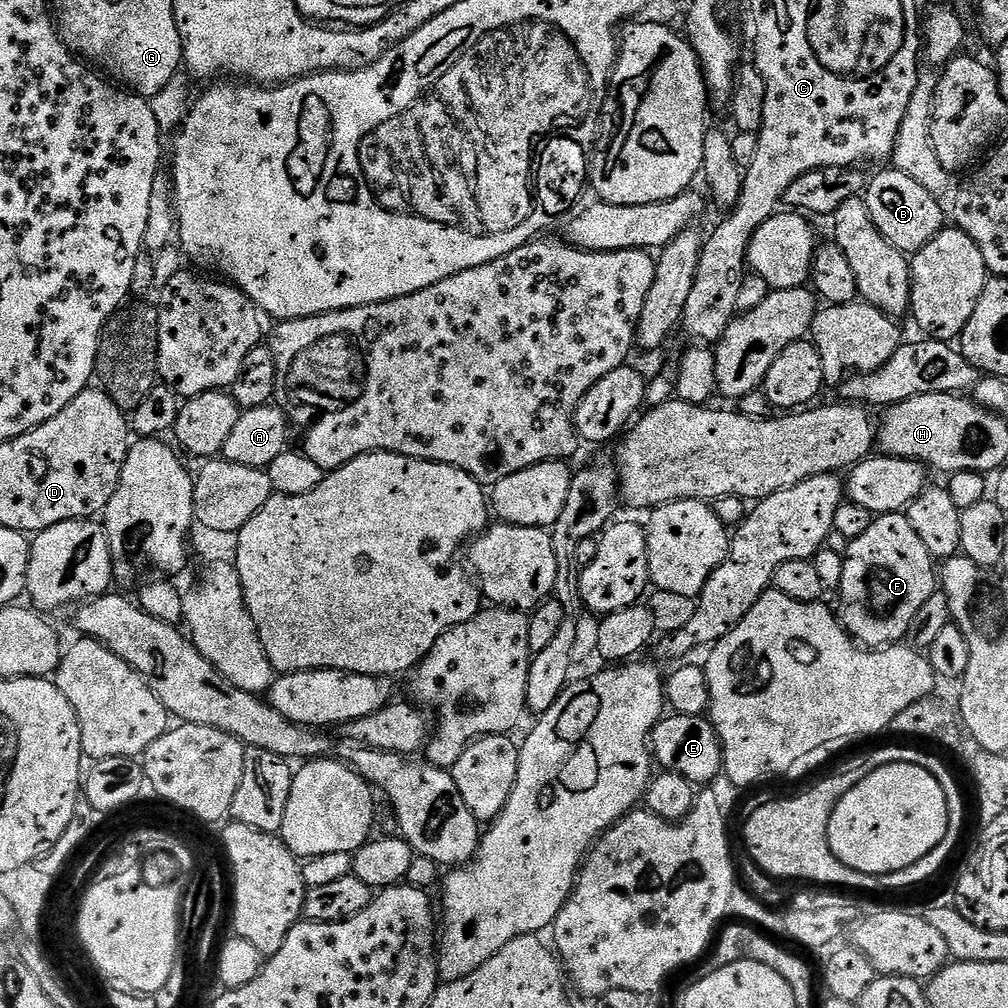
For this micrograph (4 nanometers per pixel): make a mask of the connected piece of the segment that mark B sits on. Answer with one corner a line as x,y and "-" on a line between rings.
895,170
880,172
866,184
866,199
870,218
898,251
915,254
931,242
946,227
946,208
939,204
937,193
926,190
906,174

